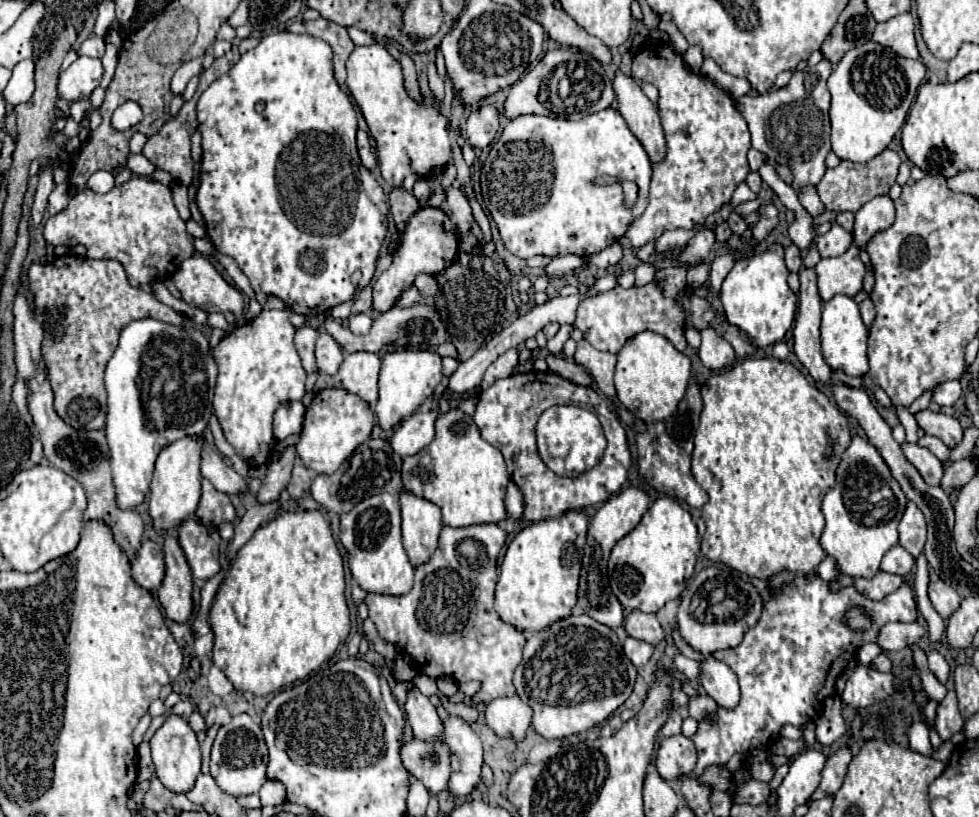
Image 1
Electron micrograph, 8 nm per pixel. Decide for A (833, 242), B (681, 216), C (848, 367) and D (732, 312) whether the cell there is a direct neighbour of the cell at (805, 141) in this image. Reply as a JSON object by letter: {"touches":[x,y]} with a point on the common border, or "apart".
{"A":"apart","B":{"touches":[745,121]},"C":"apart","D":"apart"}

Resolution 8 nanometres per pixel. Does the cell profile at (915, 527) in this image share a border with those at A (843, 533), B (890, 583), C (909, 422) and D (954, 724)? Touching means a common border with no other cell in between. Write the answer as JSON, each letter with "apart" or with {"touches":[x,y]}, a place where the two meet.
{"A":{"touches":[899,522]},"B":"apart","C":"apart","D":"apart"}

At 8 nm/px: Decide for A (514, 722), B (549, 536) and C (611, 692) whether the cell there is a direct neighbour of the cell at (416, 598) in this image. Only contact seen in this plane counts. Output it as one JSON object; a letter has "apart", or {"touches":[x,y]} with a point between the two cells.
{"A":{"touches":[500,697]},"B":{"touches":[503,620]},"C":{"touches":[517,666]}}

